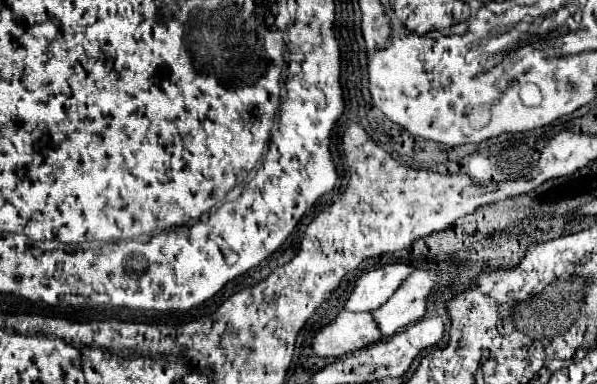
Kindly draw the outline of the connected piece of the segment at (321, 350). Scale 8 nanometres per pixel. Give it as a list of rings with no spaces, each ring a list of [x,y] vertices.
[[[339,311],[339,315],[329,321],[311,341],[311,349],[319,357],[339,359],[345,353],[369,347],[381,339],[379,327],[369,313]]]

